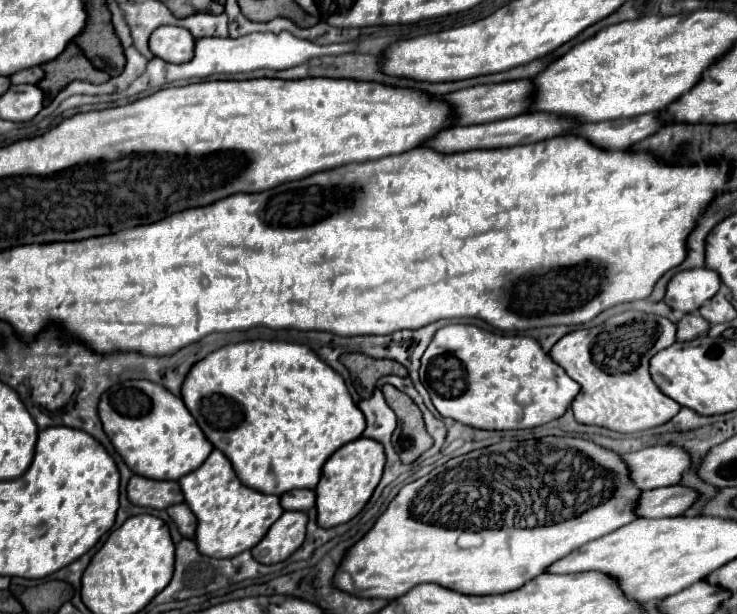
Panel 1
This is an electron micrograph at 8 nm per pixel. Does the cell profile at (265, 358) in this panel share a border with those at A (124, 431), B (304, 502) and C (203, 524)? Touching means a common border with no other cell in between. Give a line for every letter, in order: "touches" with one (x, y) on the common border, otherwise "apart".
A: touches (196, 422)
B: touches (295, 489)
C: touches (239, 477)

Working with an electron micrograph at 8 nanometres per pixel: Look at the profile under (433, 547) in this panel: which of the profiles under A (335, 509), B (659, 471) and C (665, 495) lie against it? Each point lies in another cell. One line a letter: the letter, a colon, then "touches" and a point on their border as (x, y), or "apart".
A: apart
B: touches (628, 473)
C: touches (635, 505)

